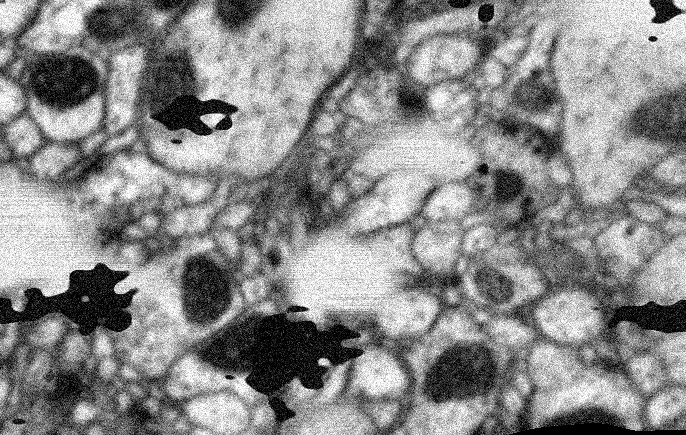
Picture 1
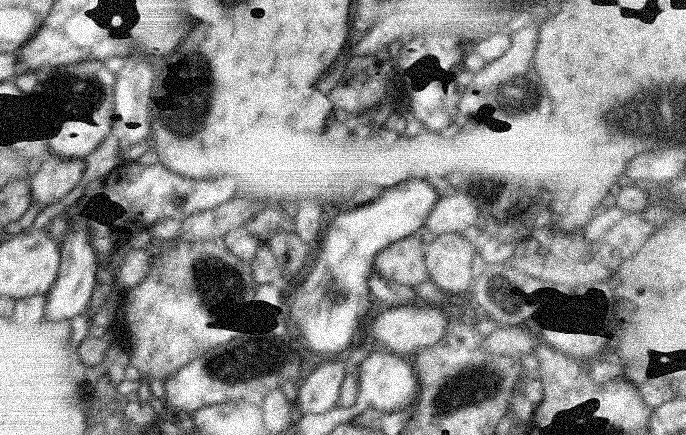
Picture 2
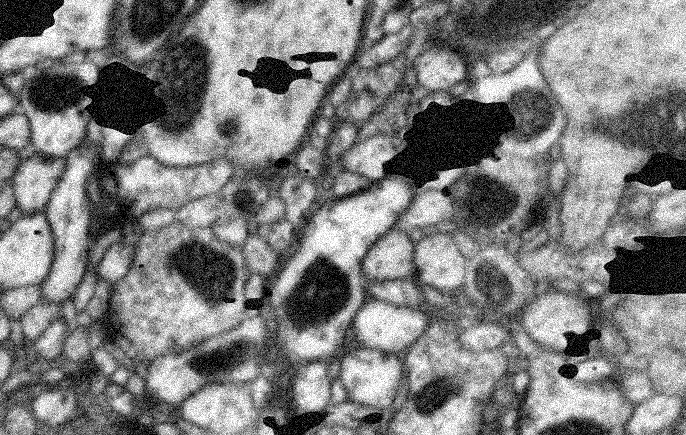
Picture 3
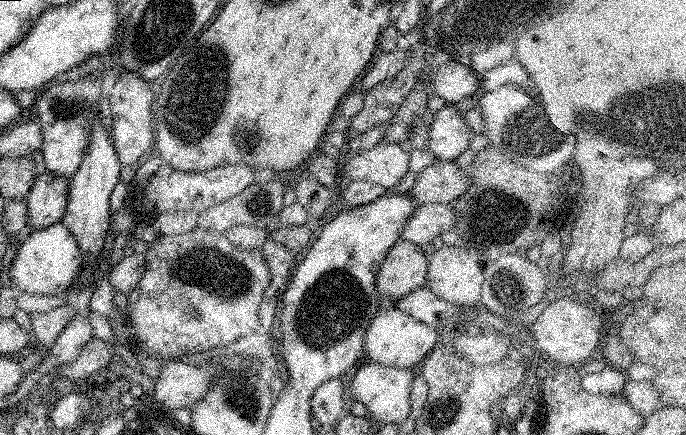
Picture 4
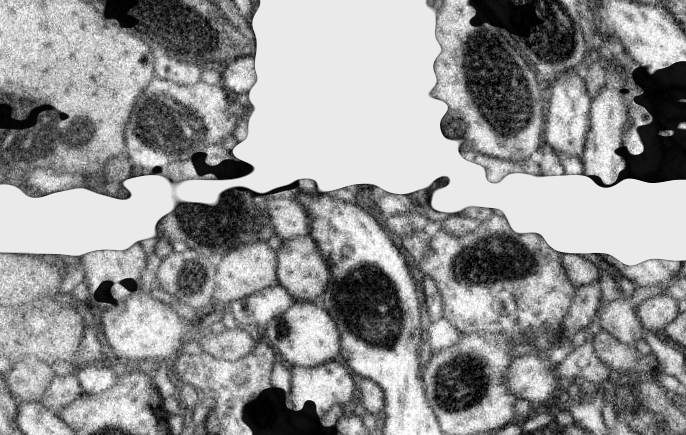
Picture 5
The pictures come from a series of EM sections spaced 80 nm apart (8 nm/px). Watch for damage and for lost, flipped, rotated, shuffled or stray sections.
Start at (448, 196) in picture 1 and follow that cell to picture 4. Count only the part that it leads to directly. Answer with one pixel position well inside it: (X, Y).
(428, 222)

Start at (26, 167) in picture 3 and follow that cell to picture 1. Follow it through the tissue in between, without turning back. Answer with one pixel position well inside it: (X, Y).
(53, 160)

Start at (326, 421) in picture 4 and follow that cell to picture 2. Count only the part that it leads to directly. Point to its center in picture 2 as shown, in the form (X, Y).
(319, 394)

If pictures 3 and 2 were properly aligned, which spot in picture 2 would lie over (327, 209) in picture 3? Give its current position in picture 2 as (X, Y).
(339, 217)

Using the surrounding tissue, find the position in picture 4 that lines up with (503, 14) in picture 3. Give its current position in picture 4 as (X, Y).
(488, 5)

